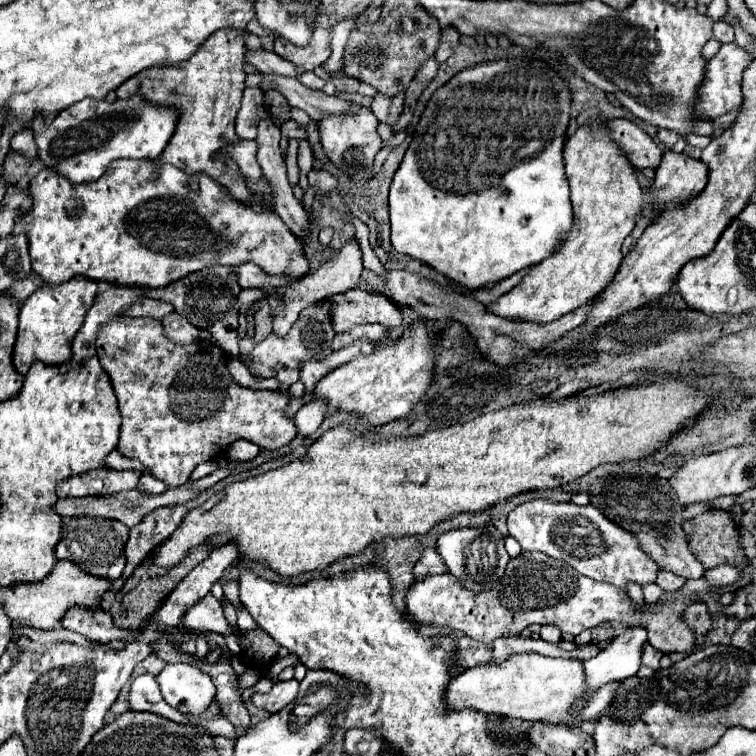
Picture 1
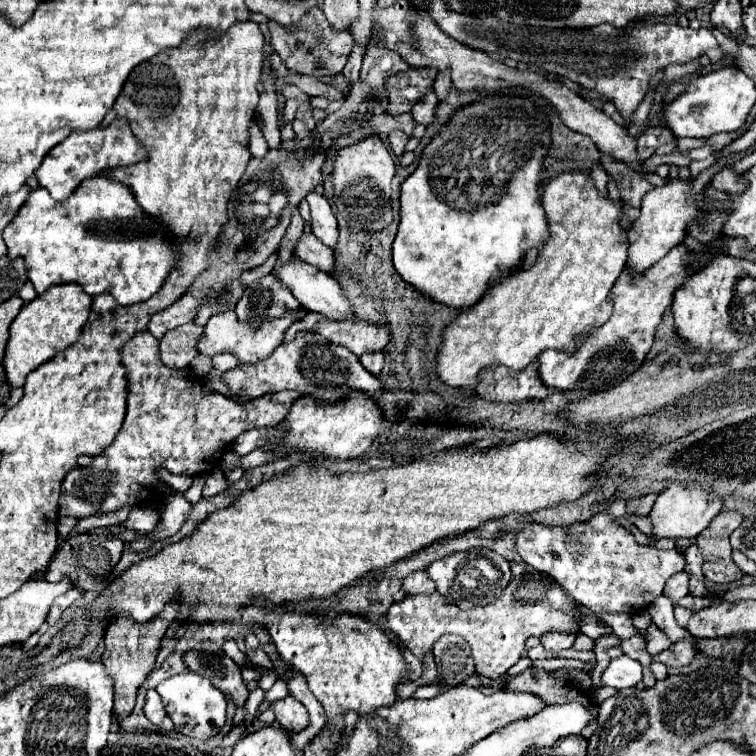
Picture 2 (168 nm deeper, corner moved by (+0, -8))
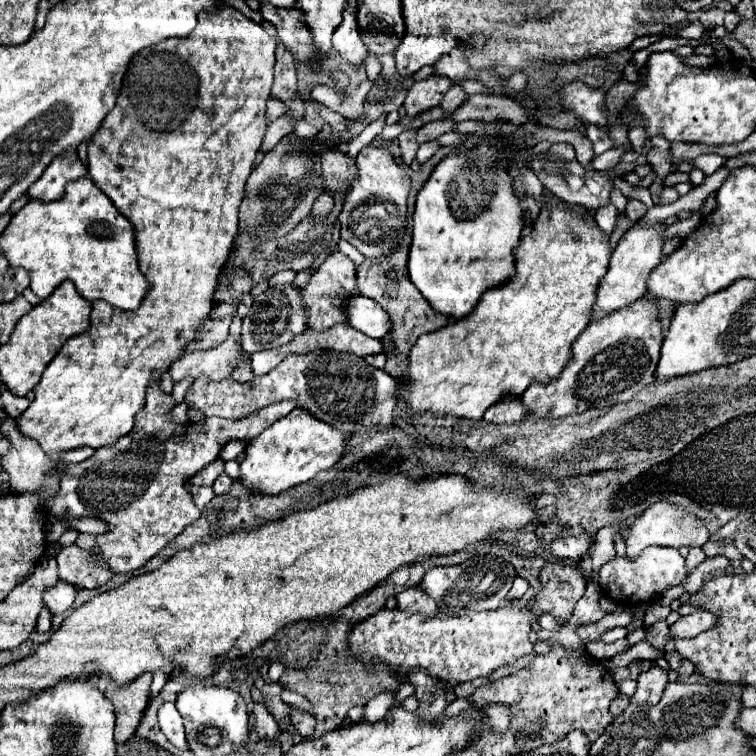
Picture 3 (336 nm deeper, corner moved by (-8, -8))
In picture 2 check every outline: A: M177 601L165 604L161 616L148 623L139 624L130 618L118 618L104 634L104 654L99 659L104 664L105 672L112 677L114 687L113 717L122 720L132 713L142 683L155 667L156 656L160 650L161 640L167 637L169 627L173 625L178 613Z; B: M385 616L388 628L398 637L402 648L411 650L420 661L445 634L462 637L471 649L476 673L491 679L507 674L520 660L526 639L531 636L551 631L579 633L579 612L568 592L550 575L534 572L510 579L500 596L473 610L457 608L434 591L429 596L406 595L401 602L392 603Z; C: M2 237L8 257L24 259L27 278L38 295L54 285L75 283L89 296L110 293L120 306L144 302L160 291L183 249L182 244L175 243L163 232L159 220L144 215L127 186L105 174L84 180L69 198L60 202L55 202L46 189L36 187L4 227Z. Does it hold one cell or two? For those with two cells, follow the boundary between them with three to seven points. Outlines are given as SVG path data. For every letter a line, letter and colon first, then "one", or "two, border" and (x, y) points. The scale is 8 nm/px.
A: one
B: one
C: one

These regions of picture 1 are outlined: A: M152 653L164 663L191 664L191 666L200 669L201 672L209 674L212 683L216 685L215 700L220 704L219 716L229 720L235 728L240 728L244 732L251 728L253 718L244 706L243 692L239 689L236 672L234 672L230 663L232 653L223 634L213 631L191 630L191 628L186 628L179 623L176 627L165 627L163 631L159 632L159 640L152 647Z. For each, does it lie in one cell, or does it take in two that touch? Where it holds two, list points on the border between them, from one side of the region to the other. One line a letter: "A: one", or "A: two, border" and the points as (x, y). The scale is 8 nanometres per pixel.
A: one

